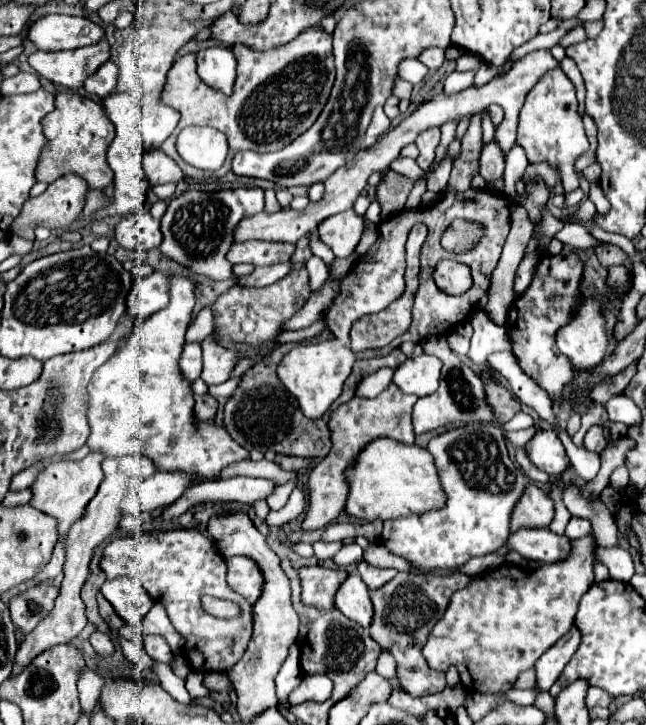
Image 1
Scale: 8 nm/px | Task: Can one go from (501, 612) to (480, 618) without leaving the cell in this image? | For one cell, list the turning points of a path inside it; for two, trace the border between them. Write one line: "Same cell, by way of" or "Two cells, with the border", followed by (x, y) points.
Same cell, by way of (490, 612)

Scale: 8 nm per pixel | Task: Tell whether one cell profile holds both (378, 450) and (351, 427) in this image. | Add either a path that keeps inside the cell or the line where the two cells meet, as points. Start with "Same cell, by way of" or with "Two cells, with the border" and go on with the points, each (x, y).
Two cells, with the border (345, 474), (355, 464), (355, 459), (358, 459), (363, 447), (366, 447), (370, 442), (378, 438), (391, 438), (405, 445), (415, 444)

